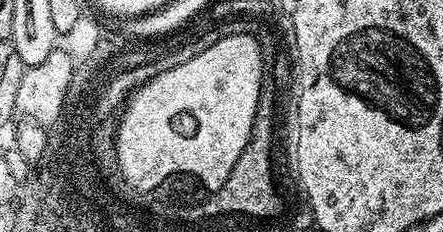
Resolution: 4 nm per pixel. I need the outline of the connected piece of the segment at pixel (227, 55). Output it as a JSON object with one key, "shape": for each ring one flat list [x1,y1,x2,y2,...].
{"shape":[[250,33,233,34,206,47,188,62,144,82,132,93,118,118,116,153,127,169,127,177,131,177,135,185,155,185,157,175,171,173,171,169,191,169,191,173,199,173,211,189,216,189,219,181,233,169,231,161,235,161,235,153,243,149,247,129,253,127,262,65,258,40]]}

